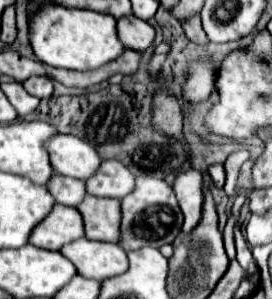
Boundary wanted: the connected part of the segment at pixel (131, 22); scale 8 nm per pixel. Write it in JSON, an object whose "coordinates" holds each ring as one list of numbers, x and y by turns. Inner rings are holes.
{"coordinates":[[126,16,126,18,118,20,118,38,122,40,122,44,126,48,142,52,152,46,152,42,156,38,156,30,148,22,144,22,136,16]]}

